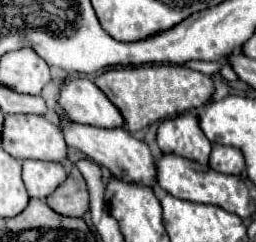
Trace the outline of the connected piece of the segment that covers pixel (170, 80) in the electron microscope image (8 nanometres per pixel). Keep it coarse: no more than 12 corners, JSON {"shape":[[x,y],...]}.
{"shape":[[128,66],[94,84],[128,132],[204,106],[210,76]]}

